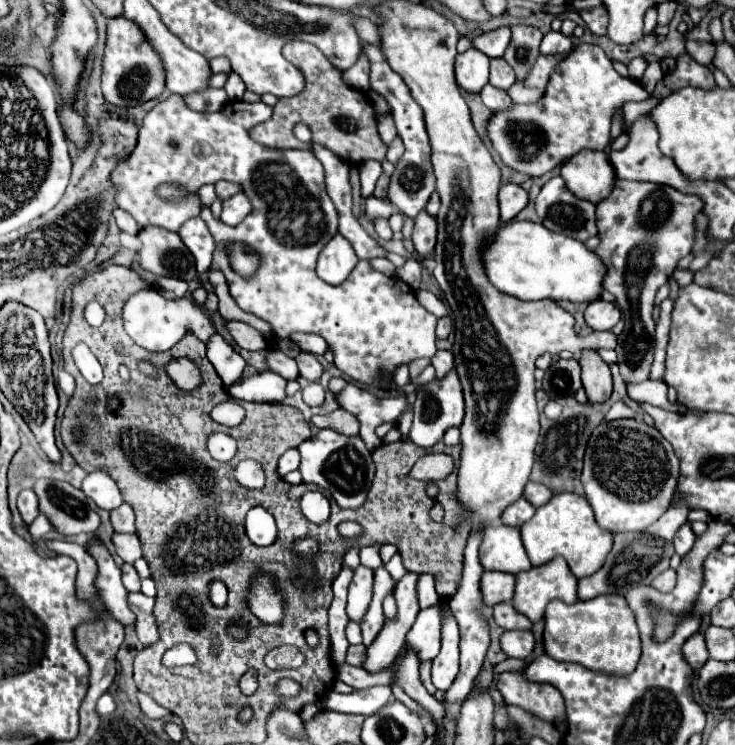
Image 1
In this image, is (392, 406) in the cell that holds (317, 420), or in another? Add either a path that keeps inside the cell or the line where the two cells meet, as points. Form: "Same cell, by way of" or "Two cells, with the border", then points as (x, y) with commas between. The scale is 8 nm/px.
Two cells, with the border (338, 407), (350, 412), (354, 417), (356, 417), (357, 422)

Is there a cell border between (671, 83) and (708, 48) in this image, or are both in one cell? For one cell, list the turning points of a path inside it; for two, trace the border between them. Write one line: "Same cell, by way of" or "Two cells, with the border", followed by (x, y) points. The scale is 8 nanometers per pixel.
Two cells, with the border (687, 54), (690, 54), (690, 57), (693, 57), (698, 63), (708, 66)

